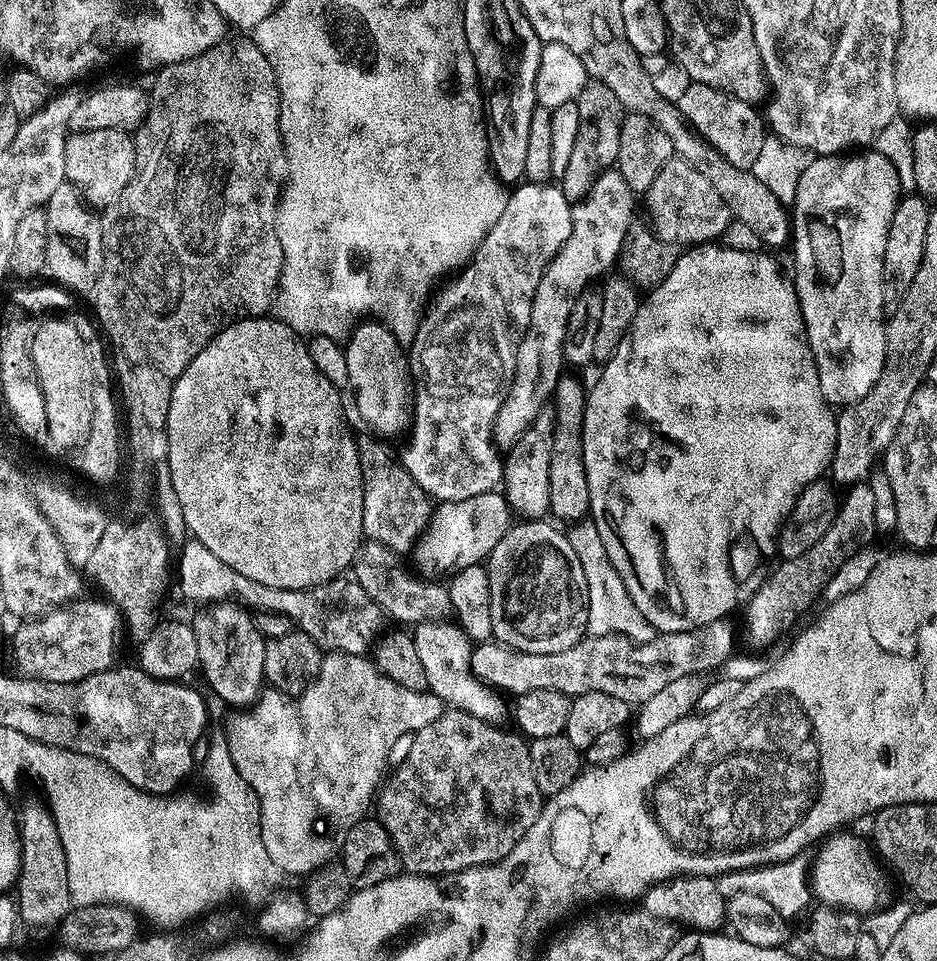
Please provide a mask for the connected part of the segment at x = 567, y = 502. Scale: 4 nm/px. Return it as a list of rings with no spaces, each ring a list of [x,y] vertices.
[[[561,375],[556,384],[554,399],[556,398],[556,429],[552,435],[552,507],[551,515],[557,521],[567,522],[579,519],[589,511],[588,479],[584,473],[584,458],[580,446],[580,433],[584,429],[584,401],[586,388],[583,388],[574,377]]]

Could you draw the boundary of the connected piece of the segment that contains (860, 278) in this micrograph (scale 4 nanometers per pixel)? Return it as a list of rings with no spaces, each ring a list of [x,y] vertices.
[[[880,151],[861,152],[864,152],[861,156],[824,154],[821,160],[813,159],[798,182],[796,203],[790,208],[790,236],[794,244],[796,240],[796,268],[800,271],[794,276],[794,287],[800,301],[800,317],[804,319],[804,336],[816,361],[820,389],[825,401],[832,406],[859,405],[878,382],[888,353],[885,285],[882,283],[884,251],[902,189],[896,168]]]

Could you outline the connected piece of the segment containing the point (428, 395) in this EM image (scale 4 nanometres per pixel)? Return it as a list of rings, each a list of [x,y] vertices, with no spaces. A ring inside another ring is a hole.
[[[524,182],[524,185],[513,196],[509,195],[507,197],[506,203],[500,208],[500,217],[492,223],[491,230],[484,235],[484,240],[480,243],[479,248],[472,253],[472,259],[463,265],[462,271],[464,273],[437,298],[436,305],[425,316],[423,313],[422,319],[411,337],[412,368],[410,364],[410,376],[414,381],[414,427],[411,429],[411,432],[413,431],[412,441],[409,442],[408,449],[404,452],[402,467],[421,492],[429,497],[437,496],[437,501],[474,498],[483,492],[493,491],[501,479],[502,472],[498,467],[498,456],[496,460],[498,454],[494,449],[492,440],[492,426],[499,412],[500,403],[505,397],[506,389],[511,384],[512,376],[515,374],[516,350],[520,345],[521,336],[528,328],[528,322],[531,318],[531,306],[534,302],[535,292],[538,290],[539,280],[542,278],[549,262],[566,242],[572,225],[573,205],[565,198],[563,187],[556,185],[555,188],[554,185],[555,183],[552,182],[543,184]]]

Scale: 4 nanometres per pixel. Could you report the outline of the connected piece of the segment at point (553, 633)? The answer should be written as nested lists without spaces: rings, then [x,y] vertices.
[[[547,519],[530,520],[527,522],[516,522],[509,527],[508,532],[494,546],[494,550],[489,554],[486,567],[488,570],[488,614],[492,632],[497,636],[501,645],[507,646],[518,652],[529,652],[530,654],[558,654],[562,650],[570,650],[575,644],[585,639],[586,632],[584,627],[589,627],[588,619],[588,593],[590,591],[590,582],[584,573],[584,562],[578,548],[568,541],[567,535],[555,528],[555,523],[547,524]]]

